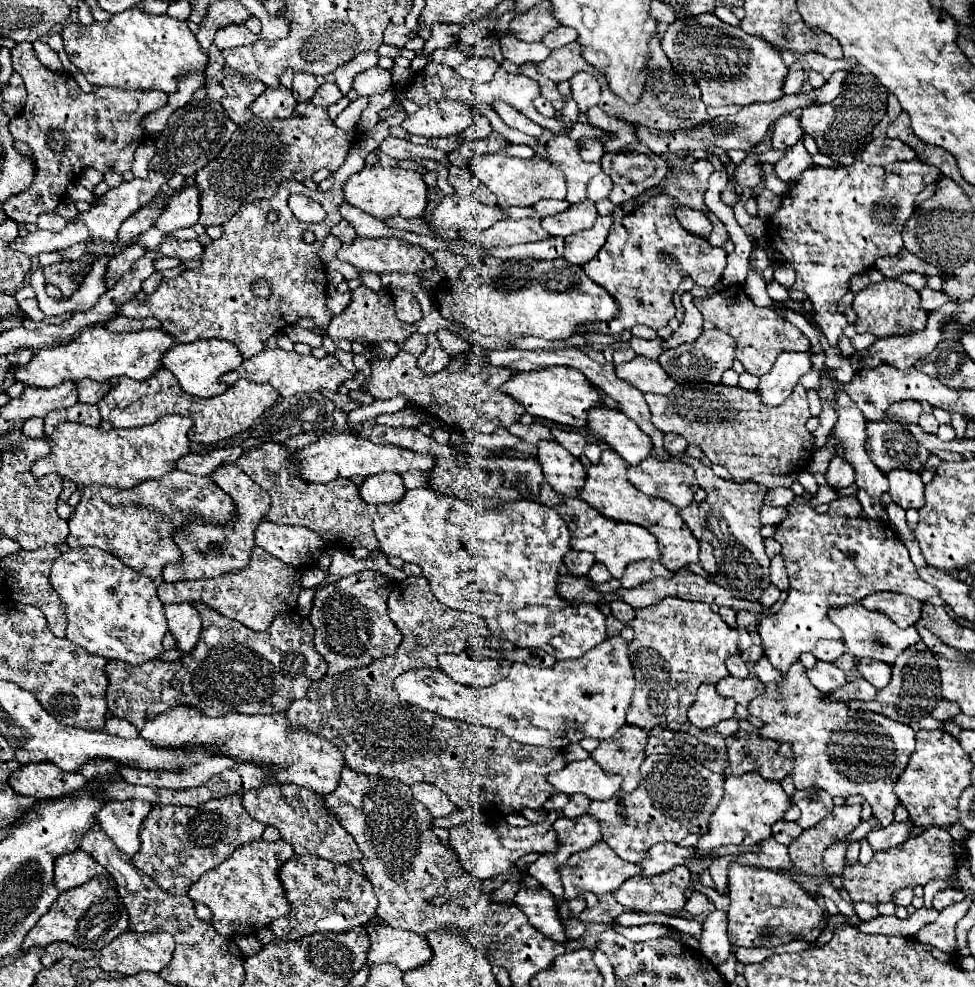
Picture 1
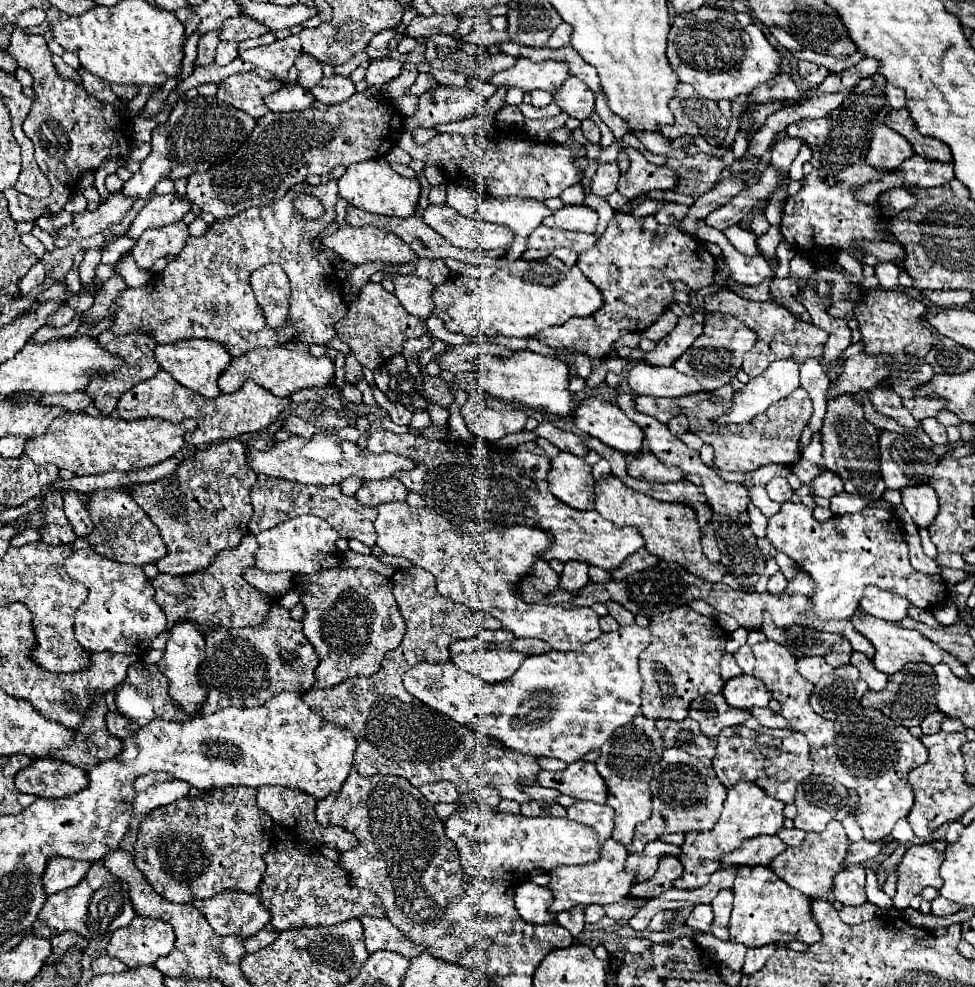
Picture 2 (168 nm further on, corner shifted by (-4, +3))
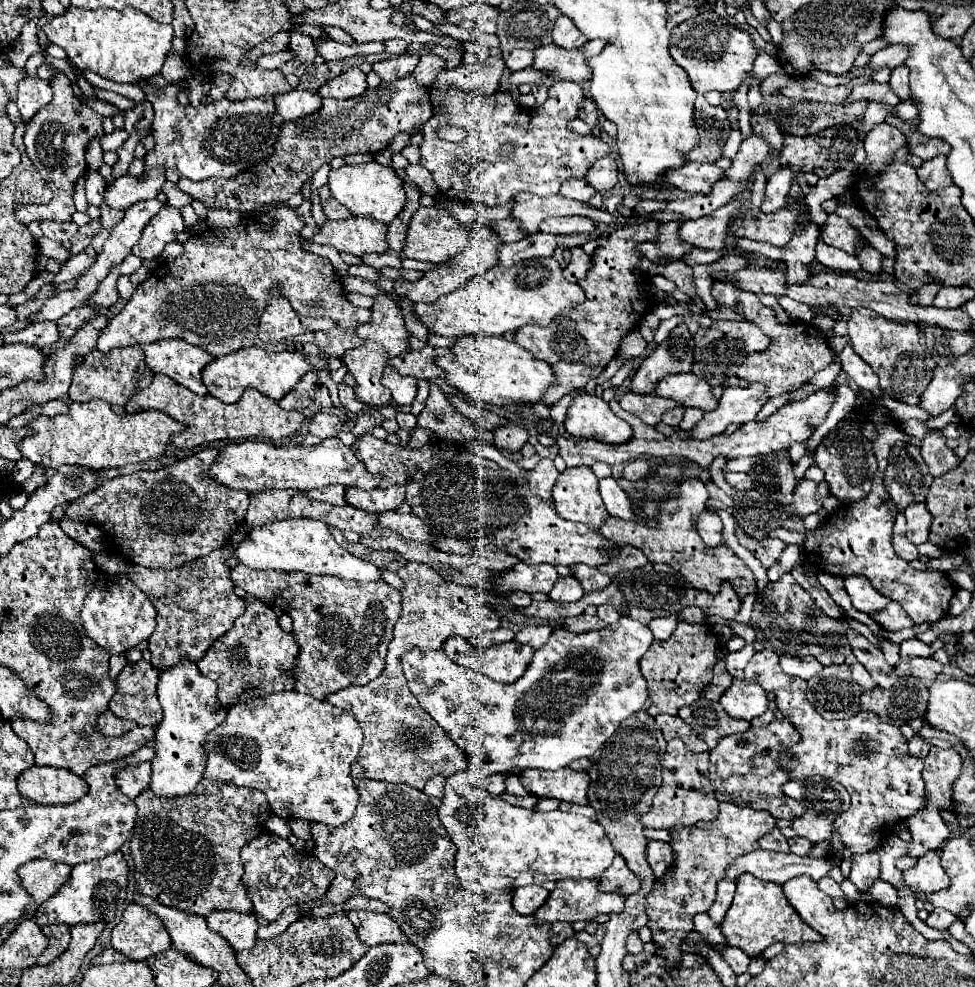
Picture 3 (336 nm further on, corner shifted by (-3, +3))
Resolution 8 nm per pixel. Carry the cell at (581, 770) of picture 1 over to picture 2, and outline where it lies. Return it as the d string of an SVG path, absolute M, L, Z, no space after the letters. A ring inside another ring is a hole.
M578 760L570 764L562 772L546 772L538 774L538 784L546 788L556 788L566 796L578 800L590 800L596 804L606 804L608 788L604 778L600 778L594 762Z

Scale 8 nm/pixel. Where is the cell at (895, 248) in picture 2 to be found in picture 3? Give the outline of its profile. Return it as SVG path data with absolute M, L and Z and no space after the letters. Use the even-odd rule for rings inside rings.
M829 214L821 226L821 240L829 246L855 254L855 246L861 242L861 236L853 226L849 226L847 220L839 218L837 214Z

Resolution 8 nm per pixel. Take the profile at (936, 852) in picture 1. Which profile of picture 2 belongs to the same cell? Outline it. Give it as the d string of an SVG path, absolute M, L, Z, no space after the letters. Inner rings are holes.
M944 838L926 842L926 844L916 844L906 850L896 870L898 892L894 896L894 906L898 910L908 908L910 898L920 894L926 886L940 890L942 878L938 872L944 862L944 850L946 850Z

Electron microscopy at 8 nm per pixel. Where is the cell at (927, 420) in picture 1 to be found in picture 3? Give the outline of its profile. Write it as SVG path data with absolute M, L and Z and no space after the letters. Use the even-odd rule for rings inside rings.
M929 434L921 444L921 456L929 468L931 476L943 476L947 470L959 466L959 458L951 448L947 448L941 434Z

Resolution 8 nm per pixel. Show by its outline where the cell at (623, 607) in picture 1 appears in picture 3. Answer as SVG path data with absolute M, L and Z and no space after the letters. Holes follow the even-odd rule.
M597 606L597 616L603 620L603 622L607 622L607 624L615 624L619 618L621 618L621 614L613 608L613 606Z

